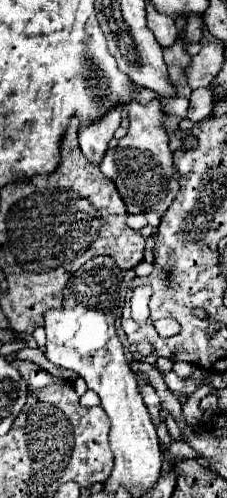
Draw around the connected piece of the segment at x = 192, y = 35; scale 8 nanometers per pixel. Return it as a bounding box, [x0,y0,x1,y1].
[187,17,203,43]

